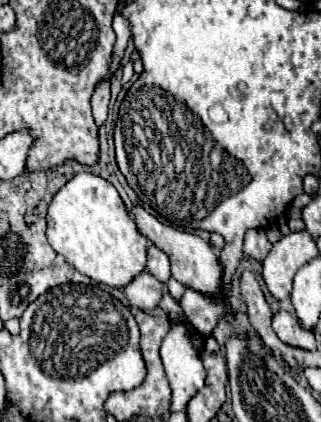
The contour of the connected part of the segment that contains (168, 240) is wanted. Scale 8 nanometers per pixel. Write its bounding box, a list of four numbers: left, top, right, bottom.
[128,204,222,294]

